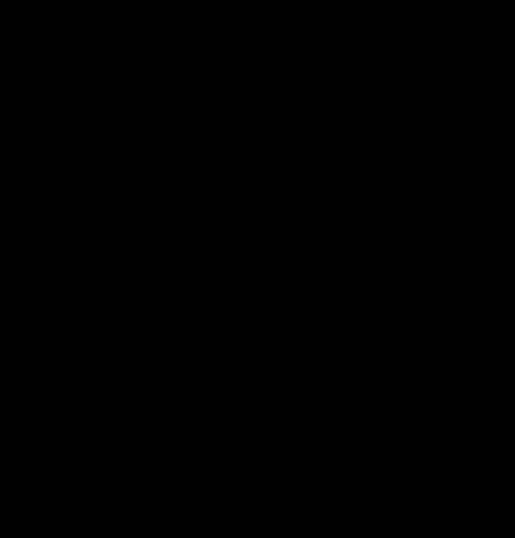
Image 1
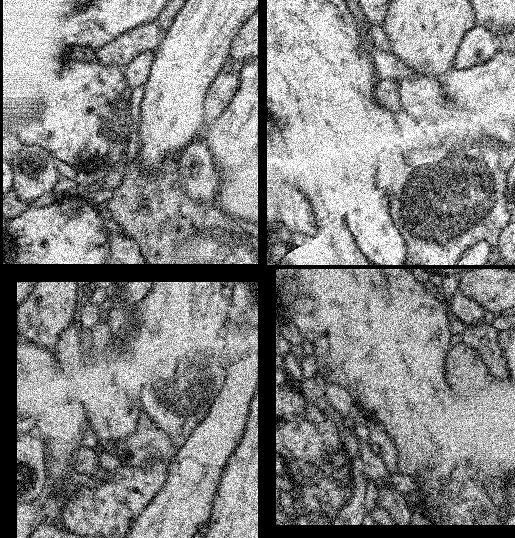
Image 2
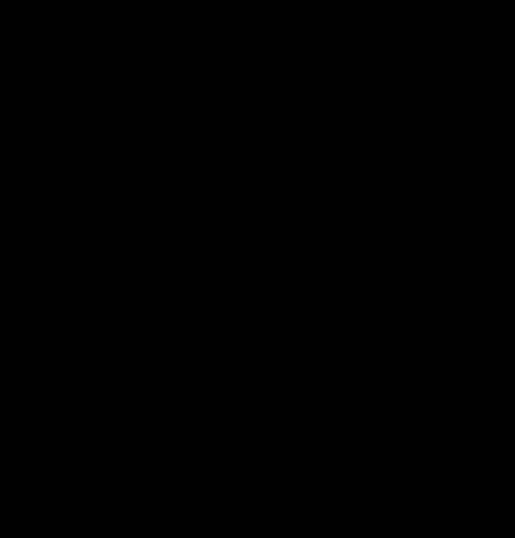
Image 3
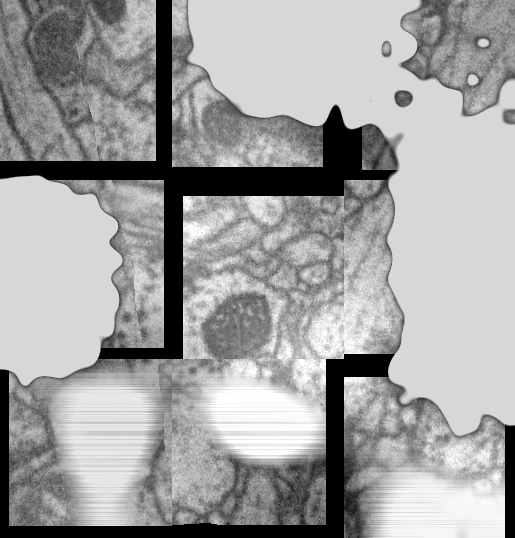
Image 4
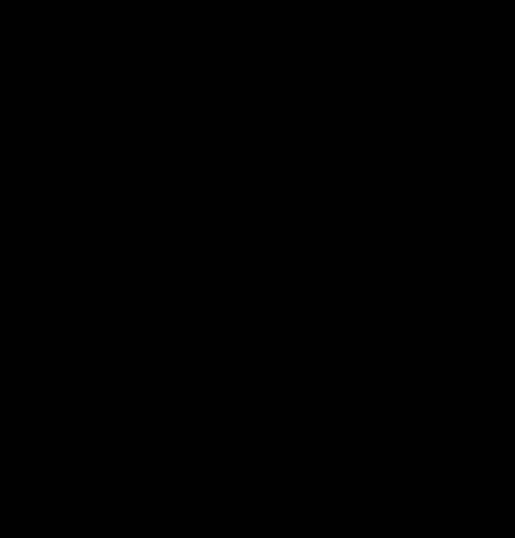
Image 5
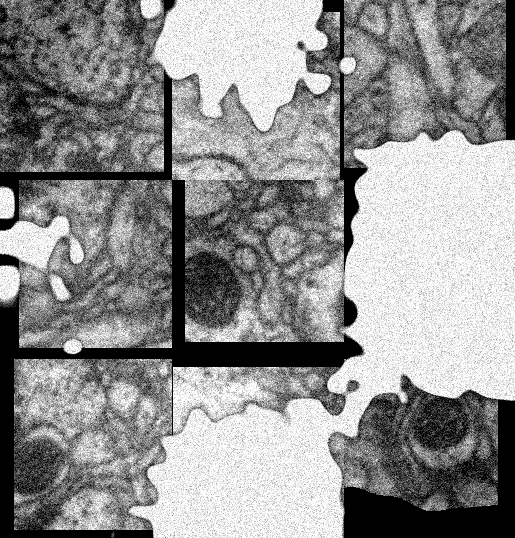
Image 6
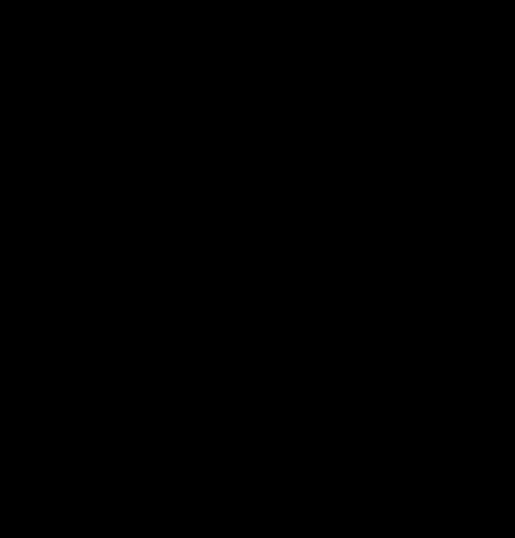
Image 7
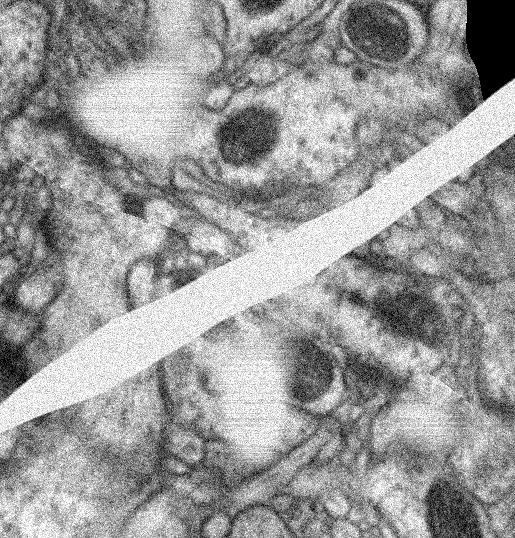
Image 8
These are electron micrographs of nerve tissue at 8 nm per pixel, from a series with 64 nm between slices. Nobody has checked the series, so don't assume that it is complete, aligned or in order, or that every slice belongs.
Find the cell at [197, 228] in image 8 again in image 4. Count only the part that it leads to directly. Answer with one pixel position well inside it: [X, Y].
[263, 201]

